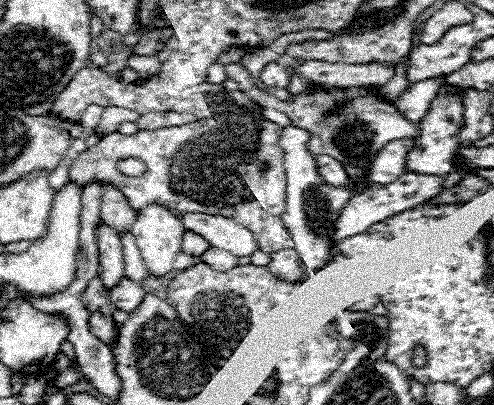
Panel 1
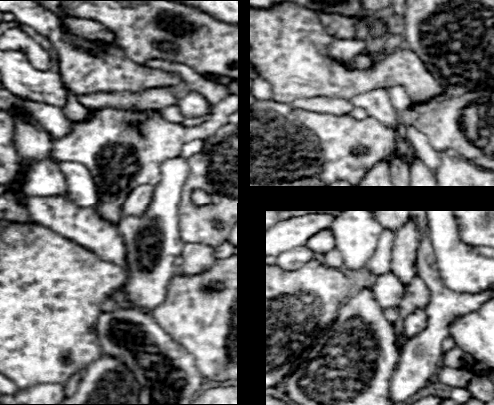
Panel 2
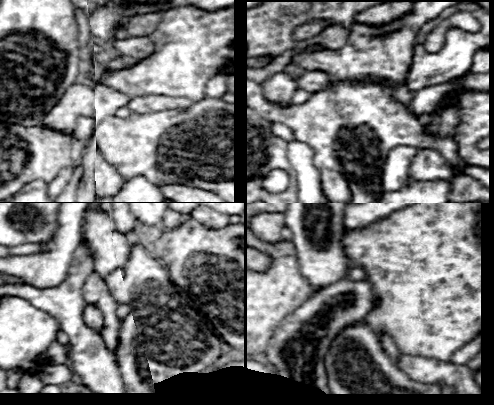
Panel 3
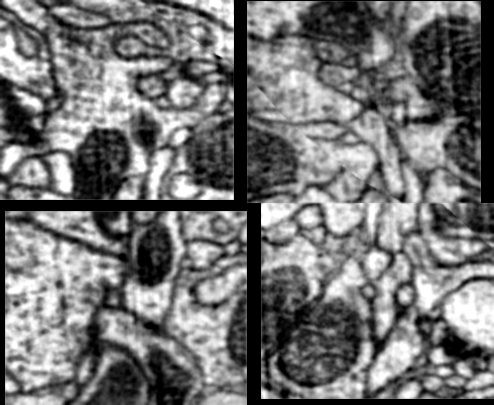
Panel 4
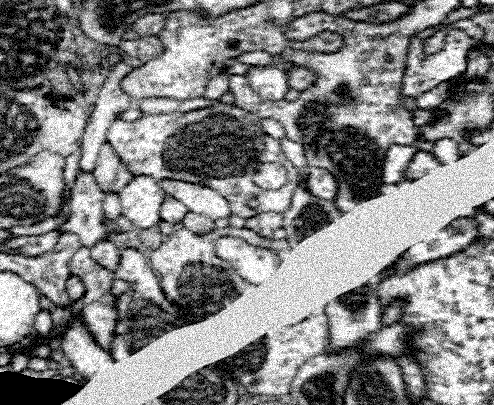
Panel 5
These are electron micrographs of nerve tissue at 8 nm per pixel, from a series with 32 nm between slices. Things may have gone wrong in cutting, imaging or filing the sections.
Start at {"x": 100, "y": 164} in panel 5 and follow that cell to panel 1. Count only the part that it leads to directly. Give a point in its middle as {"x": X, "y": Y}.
{"x": 117, "y": 214}

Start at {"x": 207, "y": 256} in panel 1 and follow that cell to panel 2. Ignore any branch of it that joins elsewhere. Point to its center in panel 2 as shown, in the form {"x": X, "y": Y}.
{"x": 296, "y": 259}

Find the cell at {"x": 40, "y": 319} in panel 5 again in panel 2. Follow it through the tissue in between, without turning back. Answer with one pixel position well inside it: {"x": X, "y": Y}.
{"x": 452, "y": 358}

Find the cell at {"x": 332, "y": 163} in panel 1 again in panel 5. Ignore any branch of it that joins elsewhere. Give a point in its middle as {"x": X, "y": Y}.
{"x": 321, "y": 183}

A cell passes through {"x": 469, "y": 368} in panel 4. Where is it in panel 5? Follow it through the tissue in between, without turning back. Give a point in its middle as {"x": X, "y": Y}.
{"x": 19, "y": 361}

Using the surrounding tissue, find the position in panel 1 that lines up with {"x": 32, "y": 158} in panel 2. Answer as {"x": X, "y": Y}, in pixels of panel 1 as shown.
{"x": 442, "y": 138}

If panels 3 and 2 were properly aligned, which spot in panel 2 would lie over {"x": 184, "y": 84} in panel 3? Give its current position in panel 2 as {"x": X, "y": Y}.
{"x": 295, "y": 86}

